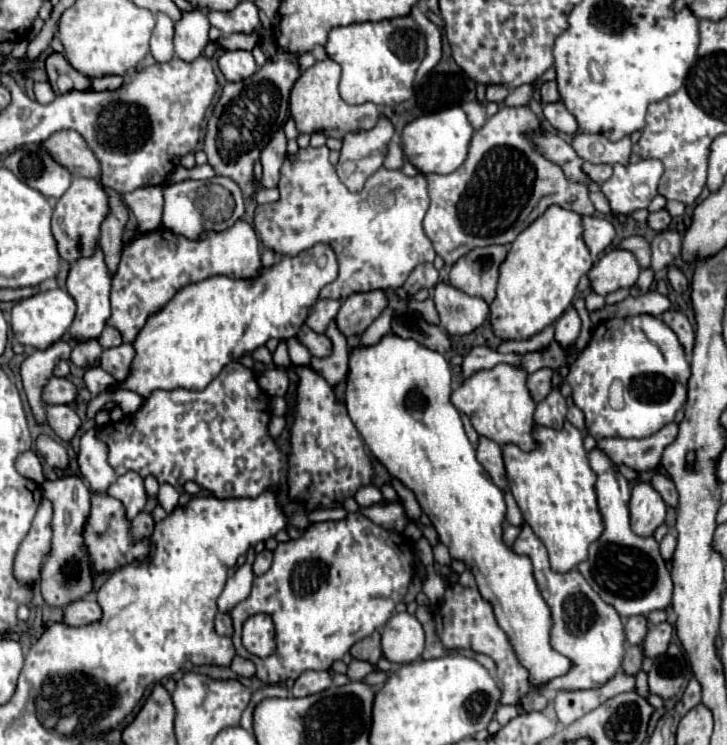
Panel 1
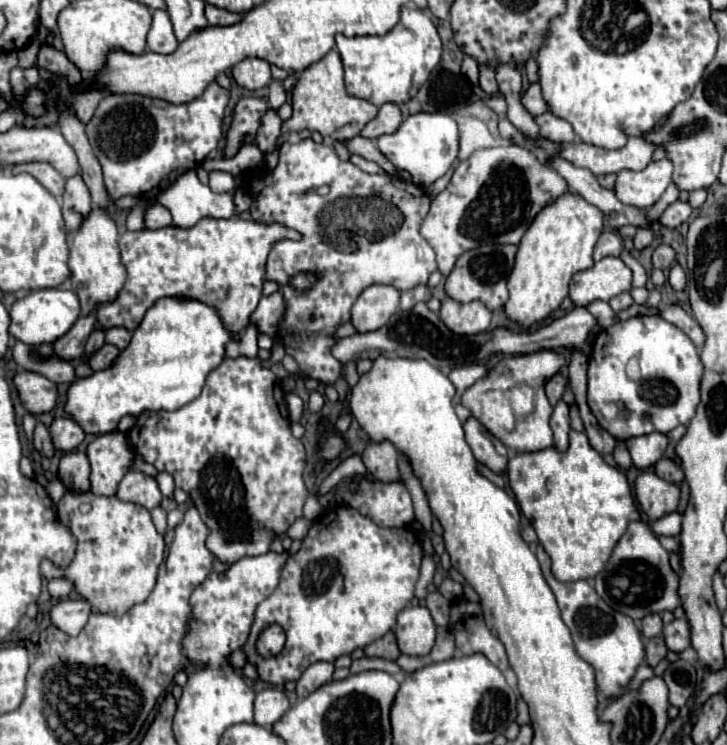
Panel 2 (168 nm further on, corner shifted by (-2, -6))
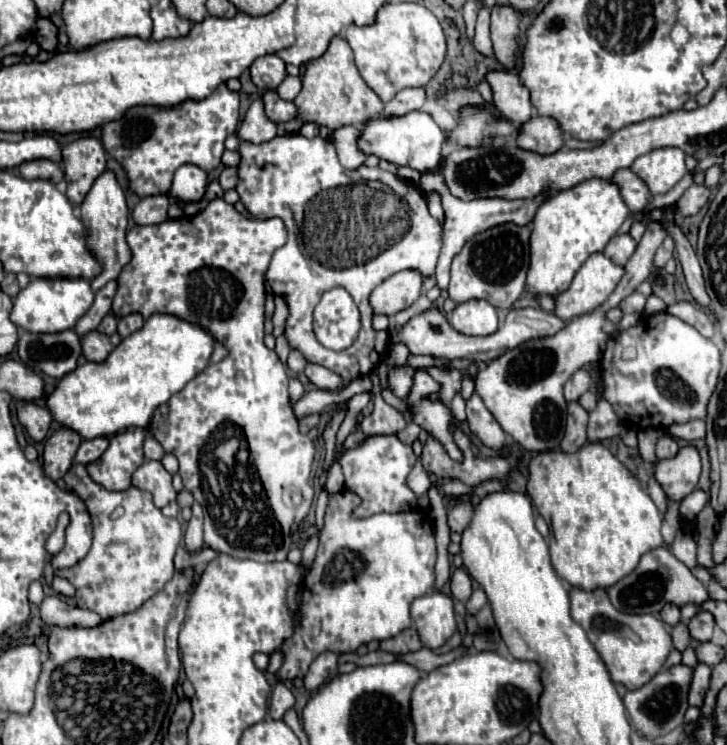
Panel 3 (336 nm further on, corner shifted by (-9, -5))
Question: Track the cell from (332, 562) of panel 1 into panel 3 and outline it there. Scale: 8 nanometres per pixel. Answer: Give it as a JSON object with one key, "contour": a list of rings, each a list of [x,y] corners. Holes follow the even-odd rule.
{"contour":[[[341,490],[337,494],[331,494],[327,512],[325,512],[325,524],[319,532],[319,548],[317,558],[311,566],[311,570],[303,576],[301,582],[301,600],[299,600],[299,612],[297,612],[297,624],[295,634],[281,644],[283,652],[283,666],[275,674],[281,682],[291,682],[293,678],[303,678],[307,674],[307,668],[321,652],[335,652],[345,654],[357,650],[361,644],[367,644],[371,640],[387,640],[397,636],[401,630],[411,626],[409,606],[417,596],[423,596],[431,590],[435,582],[433,566],[435,566],[435,538],[433,538],[433,526],[425,512],[413,510],[405,514],[373,514],[369,518],[353,518],[353,510],[359,506],[359,496]]]}

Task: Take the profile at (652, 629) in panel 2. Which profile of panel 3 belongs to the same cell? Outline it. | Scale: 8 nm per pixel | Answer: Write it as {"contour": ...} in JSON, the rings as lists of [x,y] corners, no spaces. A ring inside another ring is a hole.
{"contour":[[[667,604],[667,606],[661,610],[659,618],[661,618],[667,626],[675,626],[675,624],[679,622],[679,608],[677,608],[675,604]]]}

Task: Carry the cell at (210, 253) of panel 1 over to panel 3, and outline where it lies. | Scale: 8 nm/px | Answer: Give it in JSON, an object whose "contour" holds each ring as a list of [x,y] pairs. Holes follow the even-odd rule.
{"contour":[[[215,198],[195,216],[131,228],[127,232],[127,244],[131,246],[133,258],[119,274],[119,286],[113,296],[113,314],[117,318],[141,314],[147,320],[155,312],[177,314],[187,322],[207,328],[215,340],[229,350],[225,360],[209,364],[167,402],[167,416],[163,416],[163,406],[157,408],[149,428],[163,450],[179,460],[179,476],[183,478],[185,490],[207,510],[205,544],[239,560],[285,560],[293,544],[291,528],[297,528],[299,522],[305,520],[313,502],[309,478],[315,446],[309,436],[299,432],[299,422],[287,392],[289,376],[285,366],[277,354],[263,344],[265,272],[273,252],[285,242],[287,228],[281,218],[245,218],[231,204]]]}

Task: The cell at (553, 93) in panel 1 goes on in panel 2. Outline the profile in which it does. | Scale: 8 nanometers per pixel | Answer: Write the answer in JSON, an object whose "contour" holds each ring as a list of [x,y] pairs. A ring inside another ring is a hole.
{"contour":[[[530,83],[530,87],[522,93],[520,97],[520,103],[524,105],[524,109],[530,113],[530,115],[542,115],[548,111],[548,105],[546,101],[542,99],[542,91],[540,91],[540,85],[538,83]]]}

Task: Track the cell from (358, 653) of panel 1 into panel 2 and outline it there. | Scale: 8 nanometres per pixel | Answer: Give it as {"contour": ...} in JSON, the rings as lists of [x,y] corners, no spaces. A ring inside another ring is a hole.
{"contour":[[[390,631],[386,633],[382,639],[366,645],[364,653],[368,657],[384,657],[384,659],[398,659],[400,657],[400,649],[396,643],[396,635]]]}

